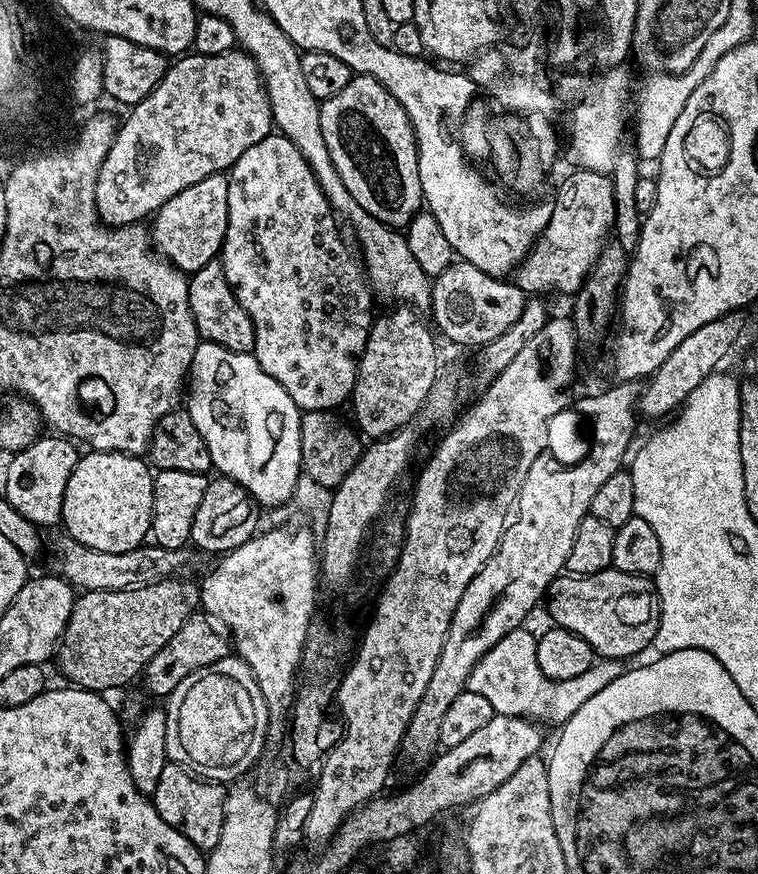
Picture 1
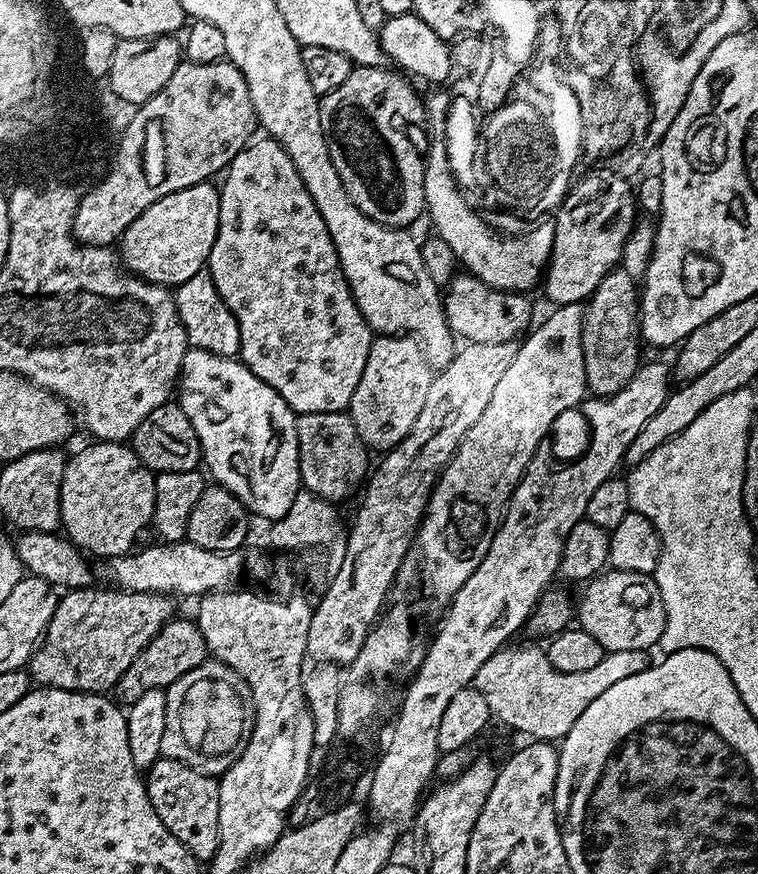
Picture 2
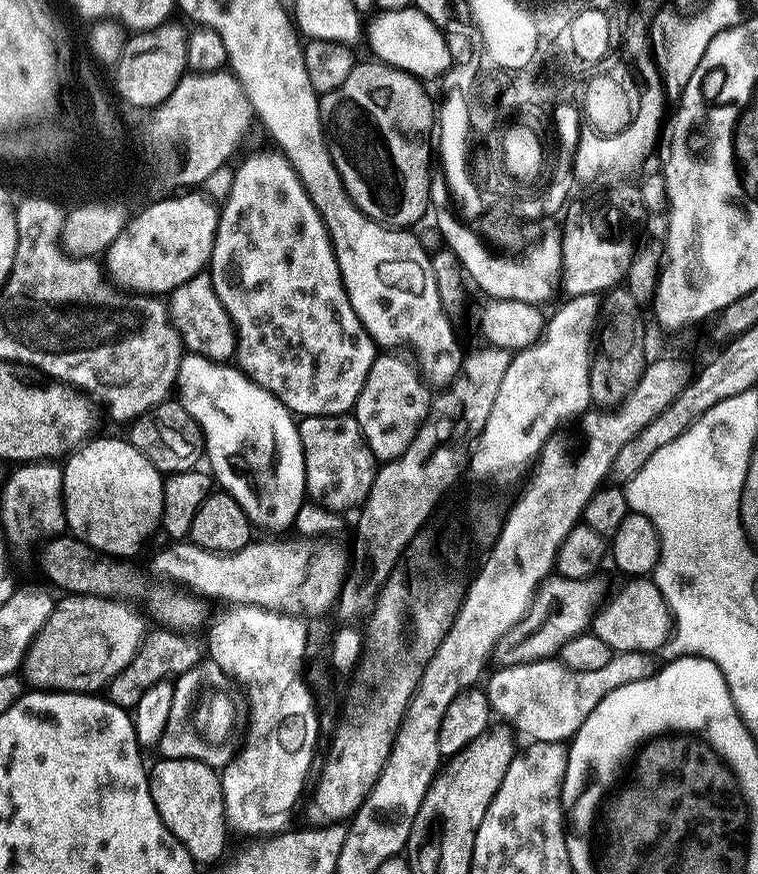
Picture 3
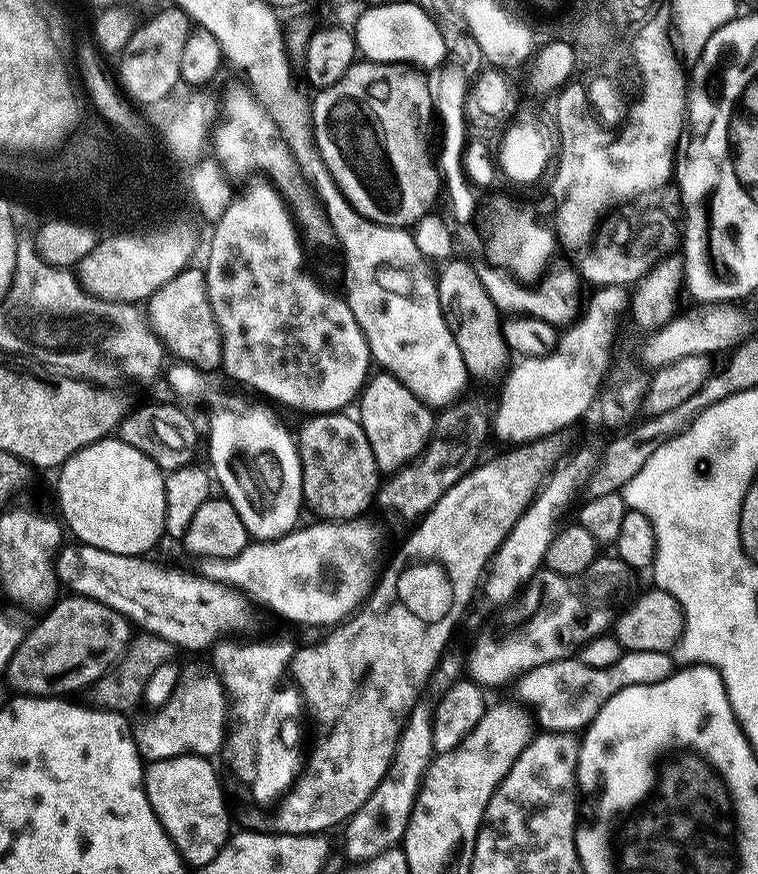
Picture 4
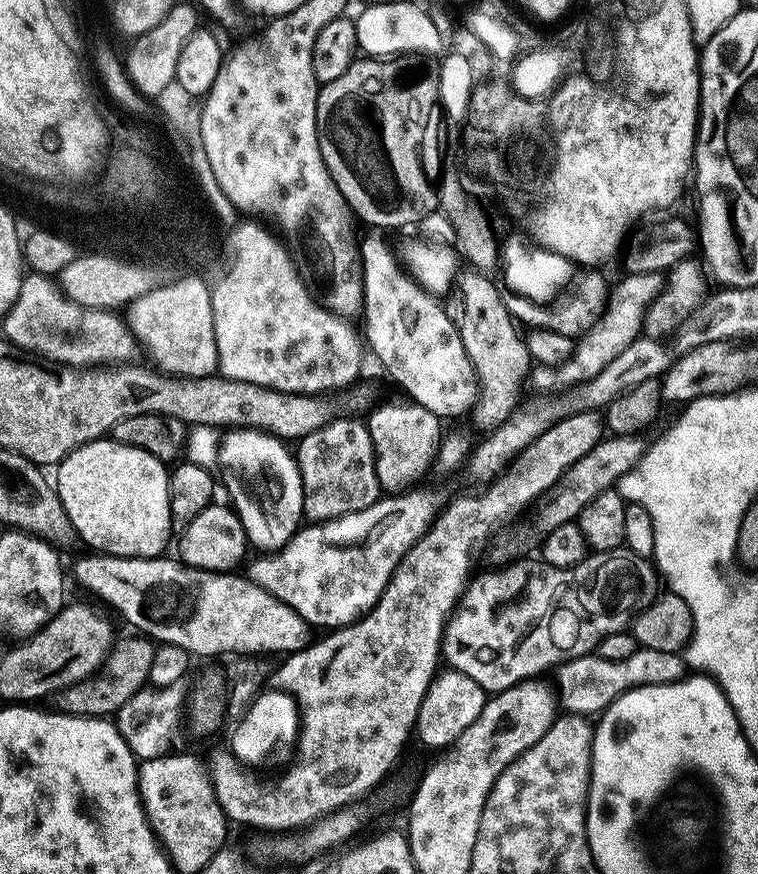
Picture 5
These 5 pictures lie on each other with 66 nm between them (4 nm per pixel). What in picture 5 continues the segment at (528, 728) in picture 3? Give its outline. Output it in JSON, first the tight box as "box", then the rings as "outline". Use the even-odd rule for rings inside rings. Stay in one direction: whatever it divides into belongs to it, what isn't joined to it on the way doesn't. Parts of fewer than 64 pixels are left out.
{"box":[558,647,686,714],"outline":[[[637,647],[630,658],[621,660],[607,660],[598,654],[577,656],[575,660],[559,665],[559,672],[558,700],[563,711],[568,714],[600,714],[631,688],[676,684],[685,679],[686,665],[681,653]]]}

